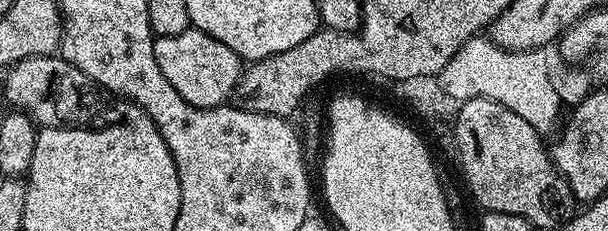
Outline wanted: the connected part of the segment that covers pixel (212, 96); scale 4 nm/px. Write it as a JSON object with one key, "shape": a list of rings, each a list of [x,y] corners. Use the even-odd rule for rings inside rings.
{"shape":[[[190,27],[182,31],[182,35],[155,38],[152,46],[158,71],[166,75],[166,83],[170,83],[170,87],[174,87],[174,91],[178,91],[186,103],[199,109],[214,109],[235,94],[242,72],[242,58],[230,51],[226,43],[218,43],[218,39]]]}

